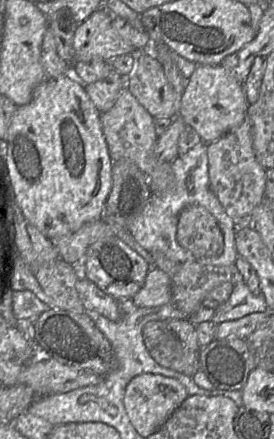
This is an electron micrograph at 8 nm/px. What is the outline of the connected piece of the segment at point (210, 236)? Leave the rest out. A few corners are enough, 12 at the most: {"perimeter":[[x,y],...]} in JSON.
{"perimeter":[[199,205],[179,214],[177,240],[198,259],[218,257],[224,236]]}

